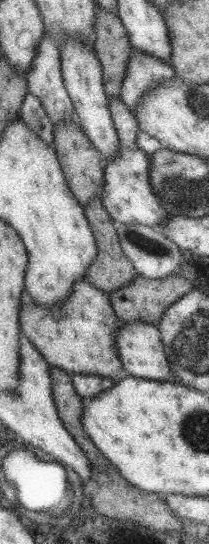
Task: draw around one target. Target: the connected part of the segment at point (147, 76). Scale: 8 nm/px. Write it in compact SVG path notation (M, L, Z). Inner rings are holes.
M133 49L128 56L124 70L124 78L120 82L120 100L134 112L138 100L144 96L144 90L150 90L152 86L158 86L160 82L169 80L174 76L174 69L166 61L160 58L140 54Z

